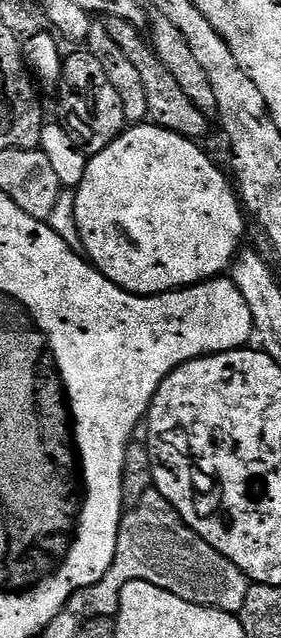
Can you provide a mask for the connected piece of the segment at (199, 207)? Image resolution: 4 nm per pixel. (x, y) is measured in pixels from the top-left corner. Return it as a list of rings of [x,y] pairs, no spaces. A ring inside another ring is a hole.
[[[154,123],[132,124],[130,127],[124,128],[119,137],[113,139],[113,143],[109,143],[109,147],[105,147],[88,160],[85,175],[74,190],[75,222],[82,252],[99,273],[105,275],[105,279],[109,279],[117,287],[124,289],[126,293],[133,293],[137,297],[154,297],[156,293],[170,293],[173,289],[185,289],[188,285],[201,285],[205,281],[226,274],[230,270],[231,262],[236,260],[237,254],[240,252],[239,244],[243,241],[245,213],[237,198],[236,190],[229,182],[228,174],[226,177],[195,144],[196,142],[192,138],[183,137],[180,133],[174,133],[171,129],[163,129]]]

